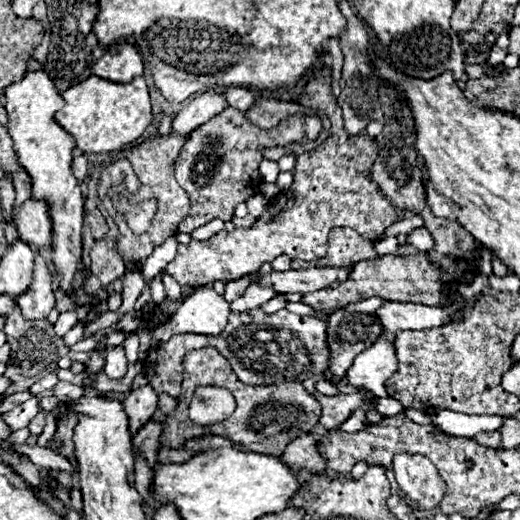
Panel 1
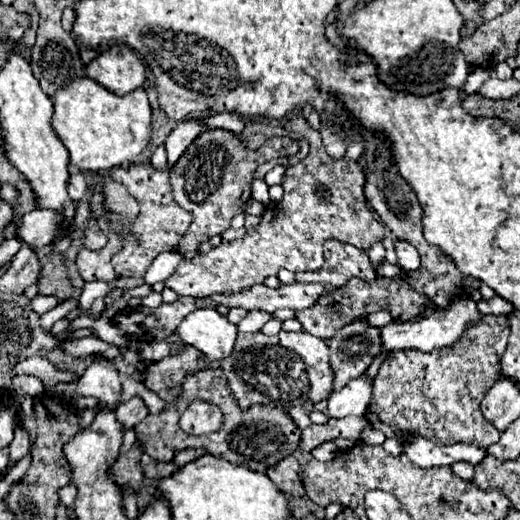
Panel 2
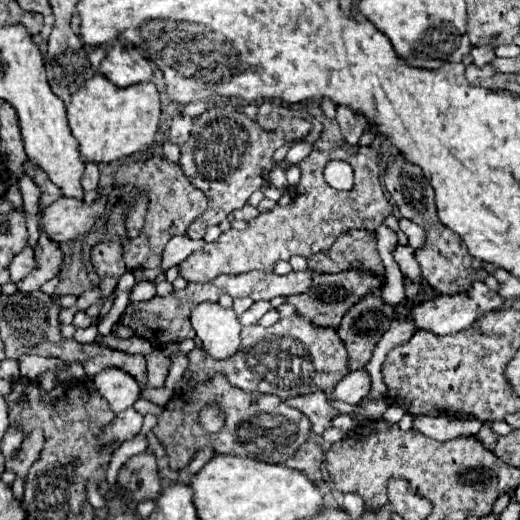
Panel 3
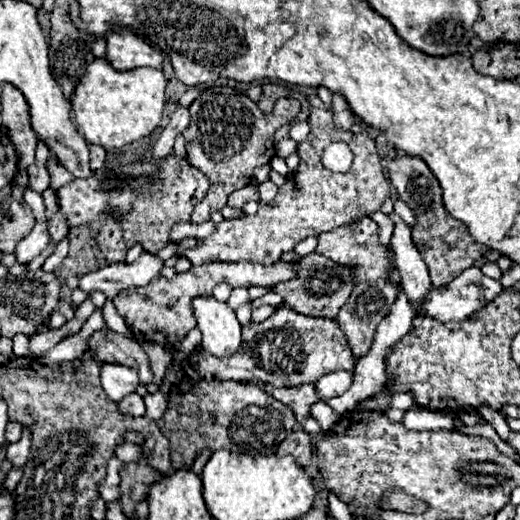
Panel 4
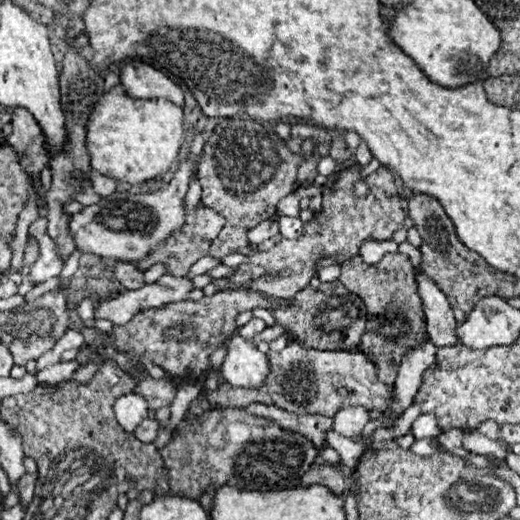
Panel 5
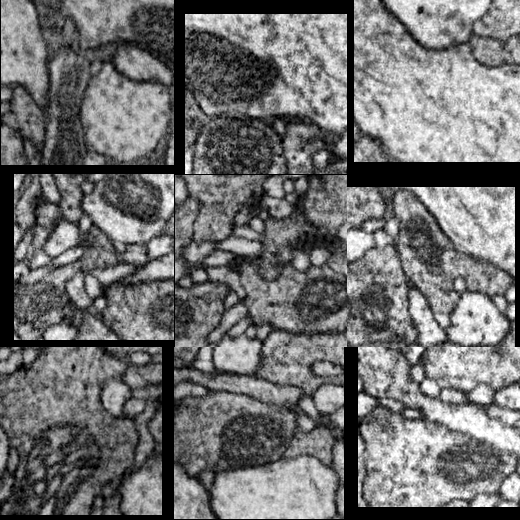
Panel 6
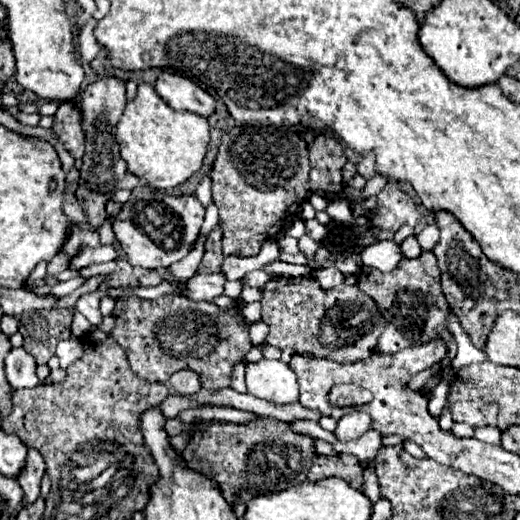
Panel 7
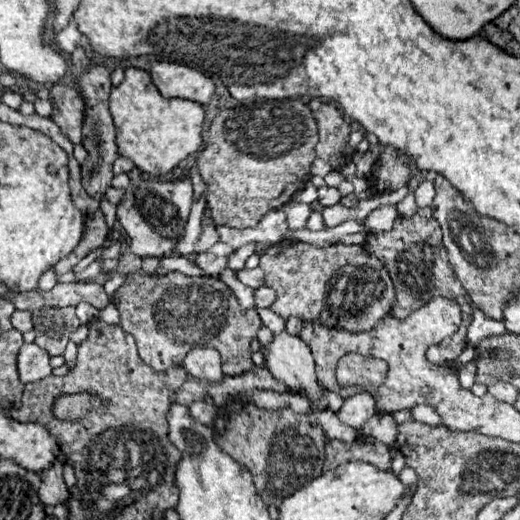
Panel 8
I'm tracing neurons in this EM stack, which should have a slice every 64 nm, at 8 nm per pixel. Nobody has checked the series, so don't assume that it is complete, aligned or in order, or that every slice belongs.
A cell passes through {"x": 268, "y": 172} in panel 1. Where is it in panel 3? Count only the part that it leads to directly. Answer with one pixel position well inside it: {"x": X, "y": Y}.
{"x": 278, "y": 177}

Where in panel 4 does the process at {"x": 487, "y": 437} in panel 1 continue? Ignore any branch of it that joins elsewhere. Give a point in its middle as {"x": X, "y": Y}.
{"x": 500, "y": 423}

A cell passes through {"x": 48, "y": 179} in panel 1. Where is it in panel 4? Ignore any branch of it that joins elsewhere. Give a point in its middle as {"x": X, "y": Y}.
{"x": 19, "y": 54}

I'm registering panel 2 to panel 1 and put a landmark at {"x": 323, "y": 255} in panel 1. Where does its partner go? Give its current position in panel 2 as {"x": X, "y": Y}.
{"x": 319, "y": 268}

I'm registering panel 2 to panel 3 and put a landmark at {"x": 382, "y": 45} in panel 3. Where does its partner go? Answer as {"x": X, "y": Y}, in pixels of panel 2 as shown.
{"x": 373, "y": 64}

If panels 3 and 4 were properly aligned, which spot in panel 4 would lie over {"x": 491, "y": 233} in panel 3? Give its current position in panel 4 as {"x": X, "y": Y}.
{"x": 492, "y": 219}

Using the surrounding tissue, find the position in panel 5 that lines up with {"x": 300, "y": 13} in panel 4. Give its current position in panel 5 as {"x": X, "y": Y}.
{"x": 323, "y": 52}

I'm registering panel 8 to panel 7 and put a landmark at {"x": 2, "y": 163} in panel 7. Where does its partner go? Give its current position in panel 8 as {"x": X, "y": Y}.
{"x": 2, "y": 160}

